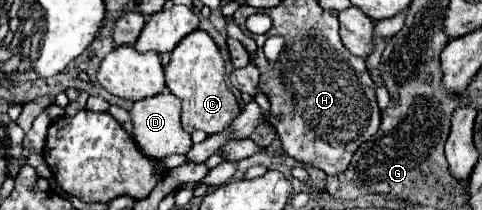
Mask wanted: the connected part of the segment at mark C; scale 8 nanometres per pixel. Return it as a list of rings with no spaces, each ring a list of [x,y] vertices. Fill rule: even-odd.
[[[205,30],[185,36],[171,52],[171,62],[165,66],[165,86],[171,94],[181,98],[181,124],[189,134],[195,130],[205,130],[207,134],[219,132],[239,112],[237,98],[225,84],[225,60],[221,50]]]

